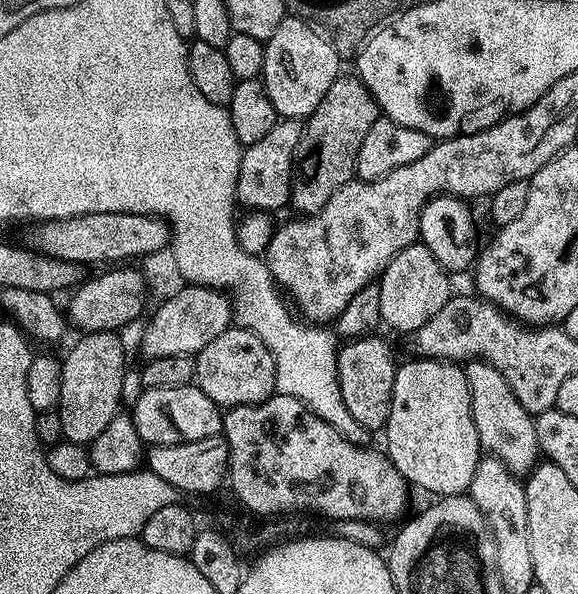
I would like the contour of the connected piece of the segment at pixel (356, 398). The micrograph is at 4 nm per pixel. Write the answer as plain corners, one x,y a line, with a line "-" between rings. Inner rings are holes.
368,333
363,337
353,338
341,346
336,356
337,373
339,375
341,397
350,416
354,417
357,428
376,431
385,426
392,404
394,381
396,380
397,362
388,356
388,347
375,334

